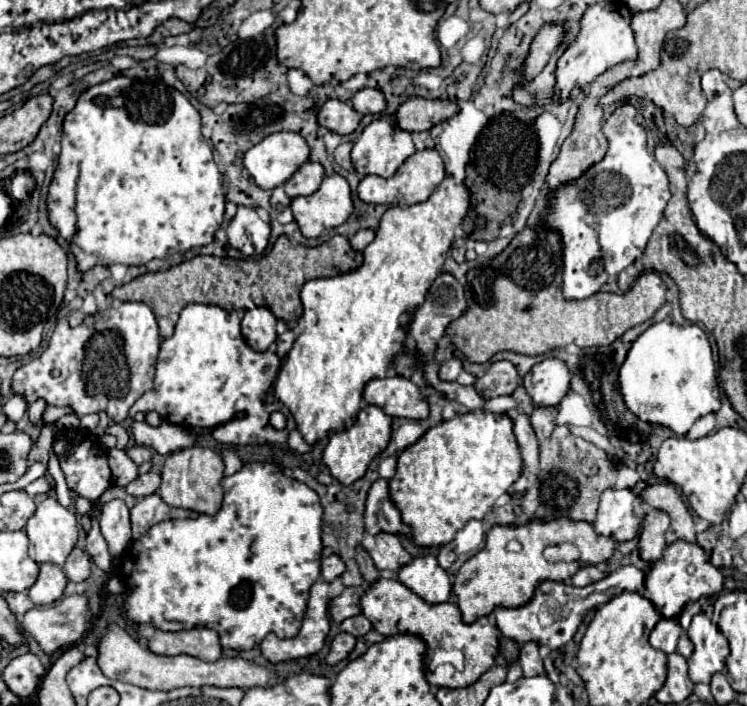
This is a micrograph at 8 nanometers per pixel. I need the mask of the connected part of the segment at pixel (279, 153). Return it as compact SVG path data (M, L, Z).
M275 132L275 134L269 134L267 138L263 138L259 144L255 144L245 154L243 164L259 188L273 190L275 186L285 184L301 168L301 164L307 158L309 158L309 146L301 134L297 134L297 132Z

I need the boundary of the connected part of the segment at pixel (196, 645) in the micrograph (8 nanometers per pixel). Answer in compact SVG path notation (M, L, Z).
M141 624L137 634L139 640L155 654L163 654L163 656L189 654L205 662L215 662L217 658L221 658L219 636L215 630L209 628L163 632L153 628L151 624Z

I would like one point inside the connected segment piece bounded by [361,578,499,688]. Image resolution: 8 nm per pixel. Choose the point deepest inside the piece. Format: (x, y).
(392, 608)

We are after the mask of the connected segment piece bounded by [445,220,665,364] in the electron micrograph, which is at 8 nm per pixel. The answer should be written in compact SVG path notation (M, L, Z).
M535 220L533 226L525 226L501 254L469 270L467 276L475 276L475 280L467 284L469 306L457 320L453 320L447 326L445 334L451 338L453 346L459 352L463 352L463 356L469 362L479 362L479 364L487 362L493 354L501 350L511 350L511 352L527 354L527 356L539 356L553 348L569 346L569 344L577 344L579 348L609 346L613 340L617 340L635 324L649 320L665 304L665 284L661 276L655 272L641 274L637 282L633 284L633 288L625 294L597 292L597 296L585 298L581 302L565 300L561 292L561 282L563 282L561 236L557 234L557 230L541 226L539 220Z

